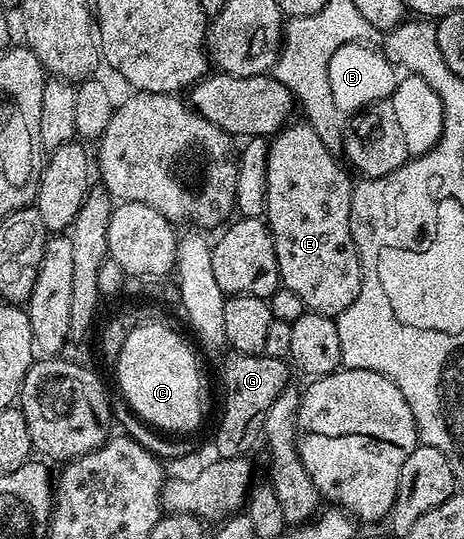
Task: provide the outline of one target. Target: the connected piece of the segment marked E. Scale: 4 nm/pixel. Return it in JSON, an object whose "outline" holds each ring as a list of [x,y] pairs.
{"outline":[[[309,122],[301,123],[291,123],[281,132],[274,133],[270,140],[264,219],[276,246],[281,287],[300,294],[309,311],[336,318],[348,310],[352,302],[356,302],[356,294],[360,294],[362,285],[362,263],[350,229],[352,180],[346,177],[345,170],[334,161],[335,153],[326,148],[324,142],[320,142],[314,127]]]}

